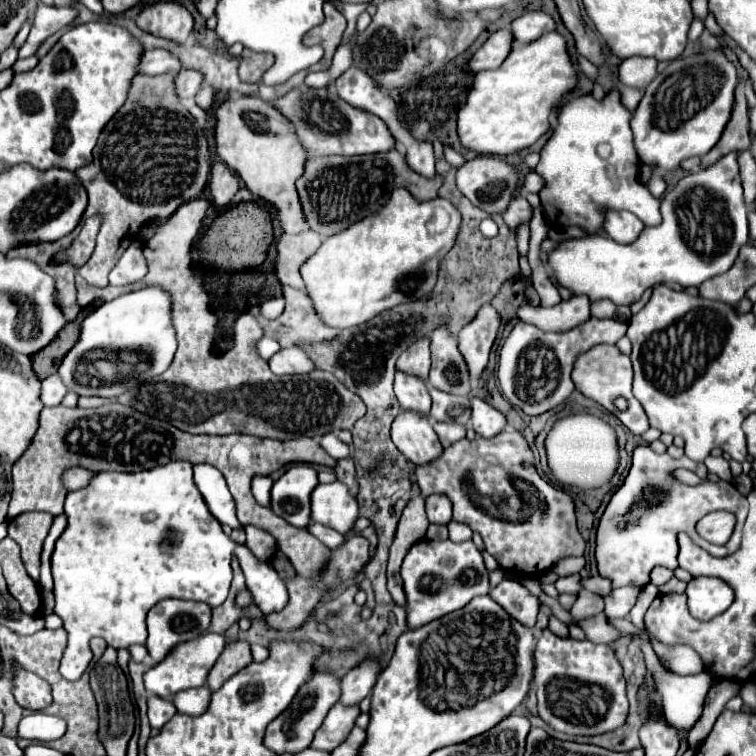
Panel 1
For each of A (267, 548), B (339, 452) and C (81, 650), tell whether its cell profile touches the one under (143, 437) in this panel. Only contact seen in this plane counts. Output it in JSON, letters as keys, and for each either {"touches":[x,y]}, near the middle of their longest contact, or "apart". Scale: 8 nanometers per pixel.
{"A":{"touches":[266,532]},"B":{"touches":[326,451]},"C":{"touches":[145,468]}}

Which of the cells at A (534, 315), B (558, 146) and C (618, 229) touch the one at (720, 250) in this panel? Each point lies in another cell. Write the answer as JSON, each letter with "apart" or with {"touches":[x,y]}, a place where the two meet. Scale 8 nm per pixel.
{"A":{"touches":[584,294]},"B":{"touches":[660,214]},"C":{"touches":[625,243]}}

